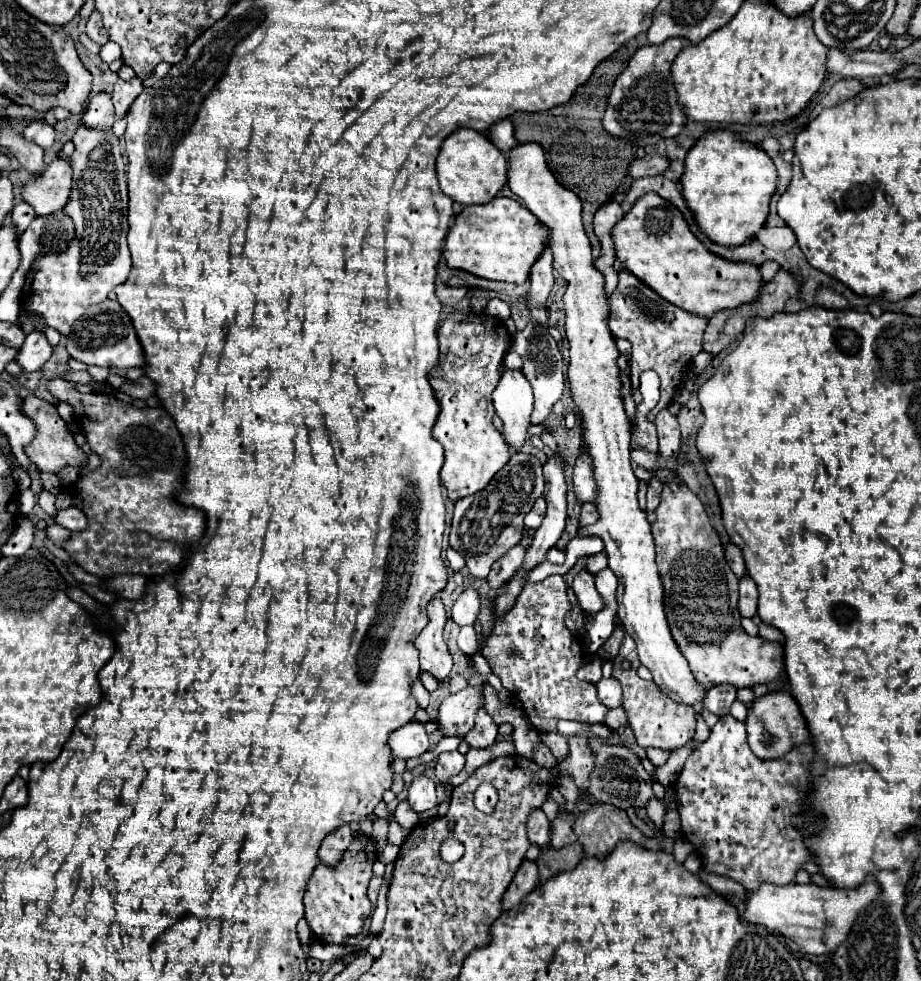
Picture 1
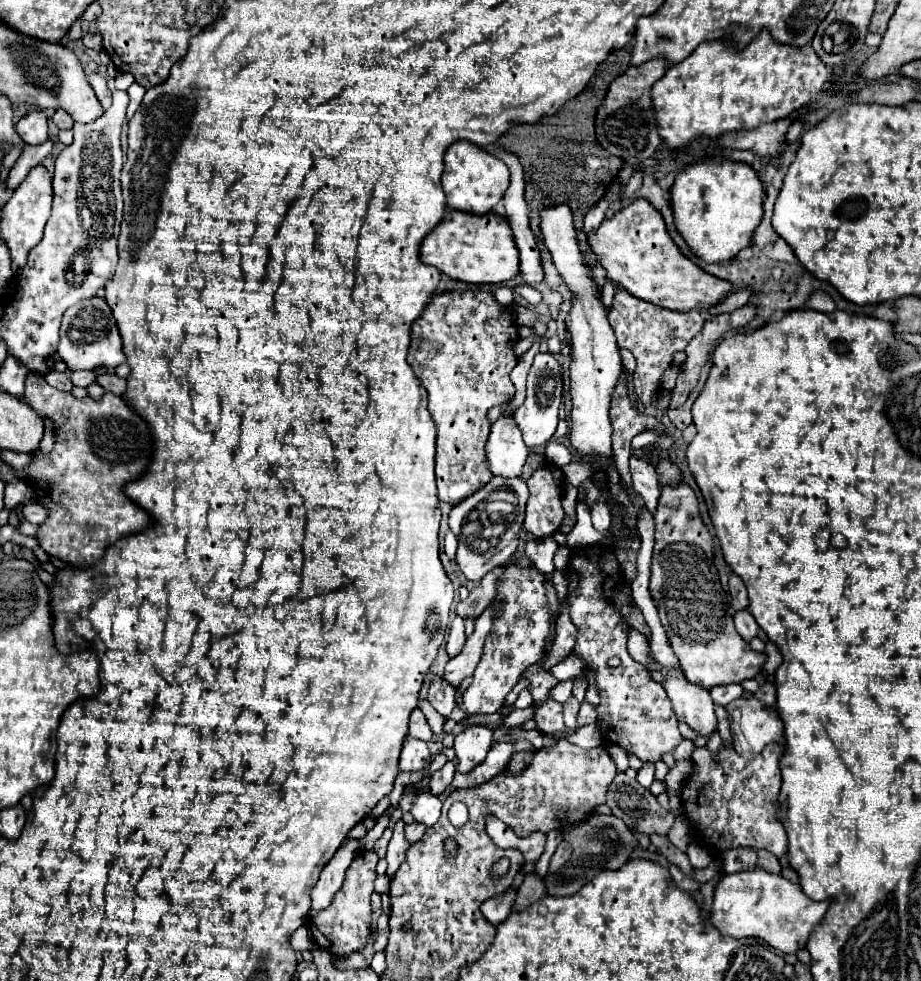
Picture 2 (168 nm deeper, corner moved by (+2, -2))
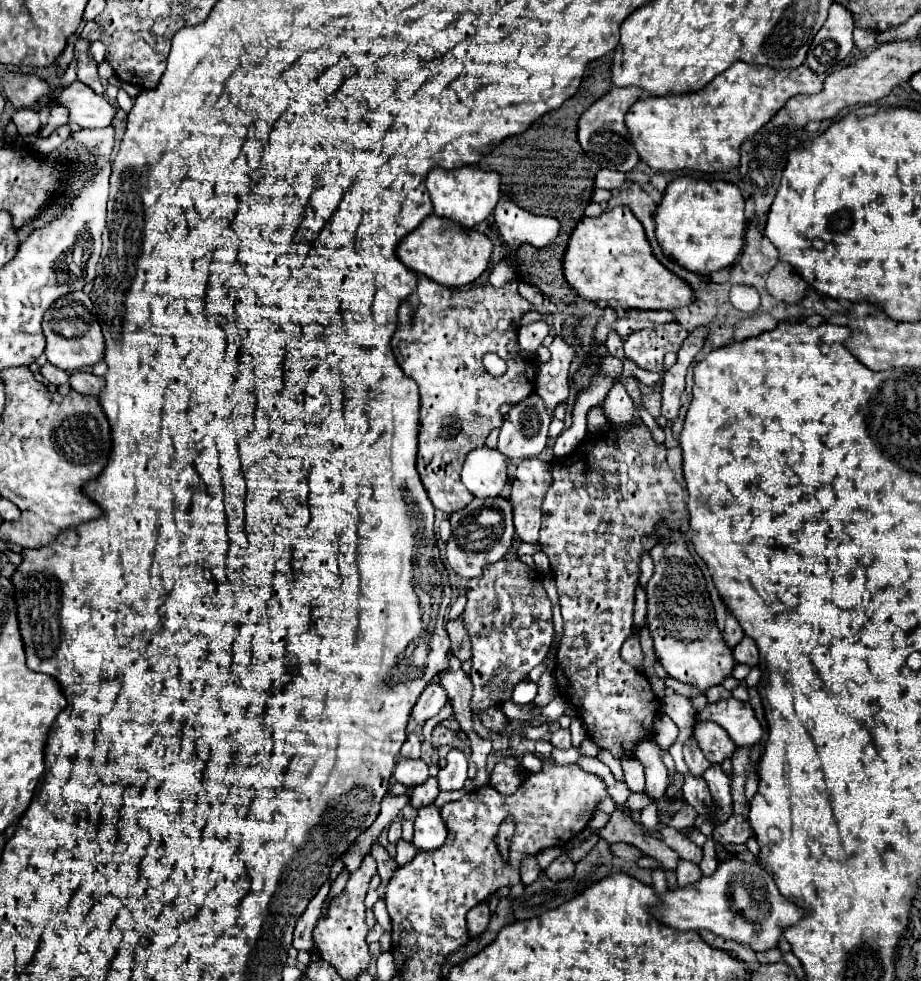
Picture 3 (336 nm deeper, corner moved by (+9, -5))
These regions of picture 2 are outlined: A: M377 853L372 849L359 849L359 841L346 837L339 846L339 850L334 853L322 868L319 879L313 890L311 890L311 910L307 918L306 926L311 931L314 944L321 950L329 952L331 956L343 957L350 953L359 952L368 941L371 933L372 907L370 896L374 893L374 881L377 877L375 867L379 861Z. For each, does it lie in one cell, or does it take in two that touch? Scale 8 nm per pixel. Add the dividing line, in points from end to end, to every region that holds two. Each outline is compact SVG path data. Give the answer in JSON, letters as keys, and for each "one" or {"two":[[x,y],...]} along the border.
{"A":{"two":[[359,849],[346,868],[342,884],[334,893],[330,902],[325,907],[309,915]]}}

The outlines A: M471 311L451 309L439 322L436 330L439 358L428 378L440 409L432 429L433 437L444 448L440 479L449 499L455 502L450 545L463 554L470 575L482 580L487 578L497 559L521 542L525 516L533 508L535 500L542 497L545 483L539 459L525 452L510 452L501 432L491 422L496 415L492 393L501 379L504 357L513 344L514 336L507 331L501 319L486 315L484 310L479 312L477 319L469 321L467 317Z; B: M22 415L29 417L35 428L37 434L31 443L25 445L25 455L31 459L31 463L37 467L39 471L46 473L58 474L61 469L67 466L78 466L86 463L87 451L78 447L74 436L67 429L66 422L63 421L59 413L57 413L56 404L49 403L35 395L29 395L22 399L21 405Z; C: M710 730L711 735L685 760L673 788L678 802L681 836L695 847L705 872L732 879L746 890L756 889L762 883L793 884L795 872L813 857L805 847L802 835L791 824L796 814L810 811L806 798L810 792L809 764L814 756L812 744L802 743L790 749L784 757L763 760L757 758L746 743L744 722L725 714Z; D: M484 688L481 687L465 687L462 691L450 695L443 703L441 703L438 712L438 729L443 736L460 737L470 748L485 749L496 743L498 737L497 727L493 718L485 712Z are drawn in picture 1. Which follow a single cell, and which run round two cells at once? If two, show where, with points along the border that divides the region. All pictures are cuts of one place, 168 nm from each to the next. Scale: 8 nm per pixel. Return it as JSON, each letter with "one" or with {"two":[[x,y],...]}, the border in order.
{"A":{"two":[[512,452],[505,464],[485,486],[472,494],[463,496],[455,502]]},"B":"one","C":"one","D":{"two":[[483,708],[475,715],[472,727],[461,737]]}}

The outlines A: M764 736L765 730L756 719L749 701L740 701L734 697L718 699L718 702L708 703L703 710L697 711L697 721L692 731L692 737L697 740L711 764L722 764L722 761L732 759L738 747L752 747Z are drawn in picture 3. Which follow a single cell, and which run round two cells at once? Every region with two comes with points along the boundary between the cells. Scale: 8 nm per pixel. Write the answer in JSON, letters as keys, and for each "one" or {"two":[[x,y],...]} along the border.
{"A":{"two":[[697,721],[714,721],[739,746]]}}

